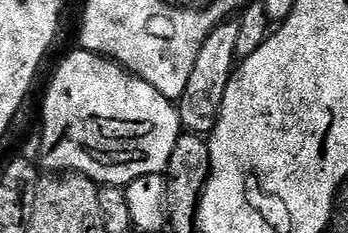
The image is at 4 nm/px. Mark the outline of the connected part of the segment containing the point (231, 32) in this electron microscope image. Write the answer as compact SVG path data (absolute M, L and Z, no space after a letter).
M227 19L217 25L202 44L200 55L196 57L196 67L192 67L192 75L188 75L188 87L184 87L184 95L176 102L185 132L209 135L216 127L220 119L220 107L224 103L224 91L228 91L228 83L239 60L236 39L240 39L240 24L237 20Z

